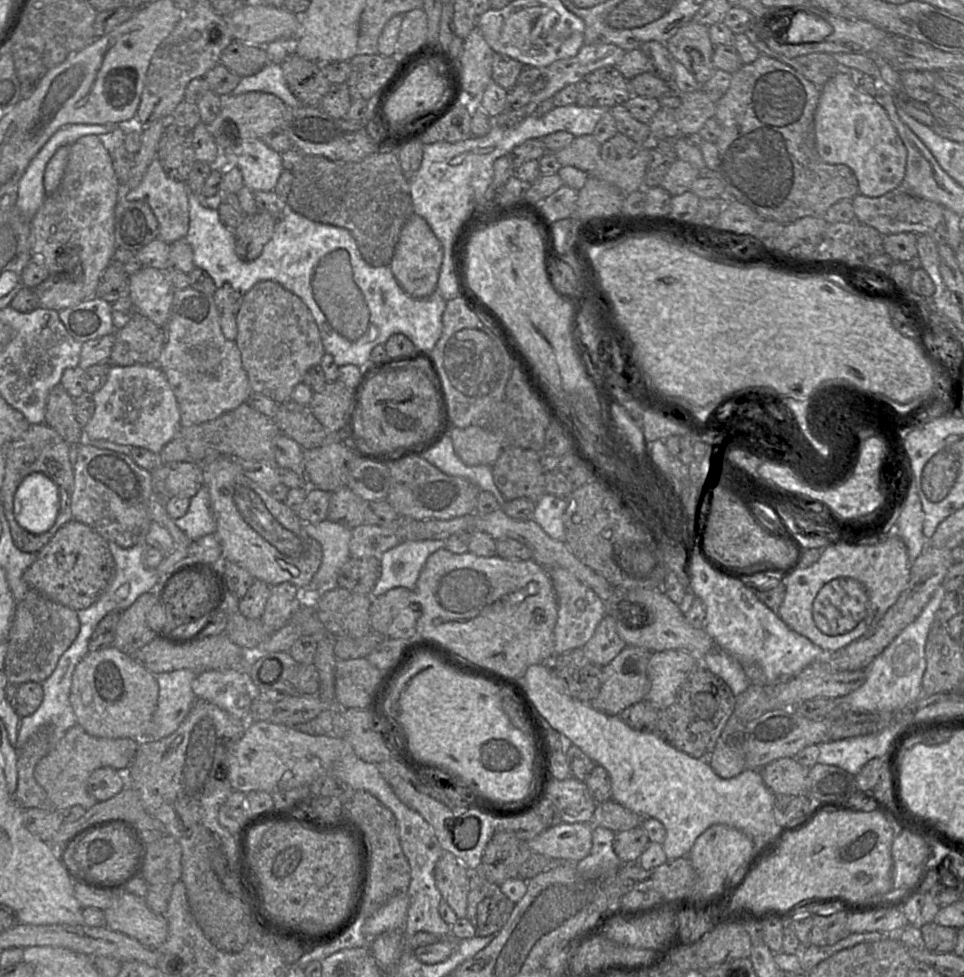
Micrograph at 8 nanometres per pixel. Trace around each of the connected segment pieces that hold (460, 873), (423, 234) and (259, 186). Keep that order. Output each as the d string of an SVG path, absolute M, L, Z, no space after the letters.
M444 852L435 866L434 877L442 899L458 918L465 918L471 871L452 853Z
M413 213L401 230L389 264L395 279L409 296L413 298L427 297L437 288L442 259L443 249L440 241L427 221Z
M262 139L246 140L237 148L224 149L227 165L236 165L242 172L244 186L251 190L273 191L284 170L281 154L269 148Z

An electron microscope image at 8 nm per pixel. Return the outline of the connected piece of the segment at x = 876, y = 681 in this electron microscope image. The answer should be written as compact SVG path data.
M940 585L922 613L908 625L894 641L865 668L865 681L850 694L851 711L893 714L923 695L922 679L926 670L925 648L935 614L947 591Z

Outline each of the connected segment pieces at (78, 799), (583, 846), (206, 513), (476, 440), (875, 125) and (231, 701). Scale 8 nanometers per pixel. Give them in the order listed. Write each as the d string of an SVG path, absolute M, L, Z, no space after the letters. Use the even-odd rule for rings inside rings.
M76 725L69 728L51 751L37 763L34 778L46 791L54 810L62 811L75 805L88 810L98 802L87 791L87 782L92 772L107 766L115 770L130 766L137 748L136 739L95 737Z
M565 823L547 827L535 838L528 840L529 847L558 861L578 862L592 847L592 825Z
M202 485L199 491L190 498L186 514L173 520L176 526L191 540L215 533L216 523L211 511L208 488Z
M450 426L449 433L457 456L468 466L493 466L503 451L498 435L478 426Z
M838 71L821 88L814 127L820 159L827 164L848 166L856 176L859 194L880 197L901 185L906 148L877 98L858 89L849 74Z
M208 670L198 673L192 682L192 690L197 698L242 719L248 719L248 709L261 692L249 673L235 670Z

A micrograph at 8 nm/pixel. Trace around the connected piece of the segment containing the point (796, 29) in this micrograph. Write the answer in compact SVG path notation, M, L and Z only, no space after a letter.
M798 11L779 40L789 44L821 42L831 32L832 26L821 16L810 11Z

